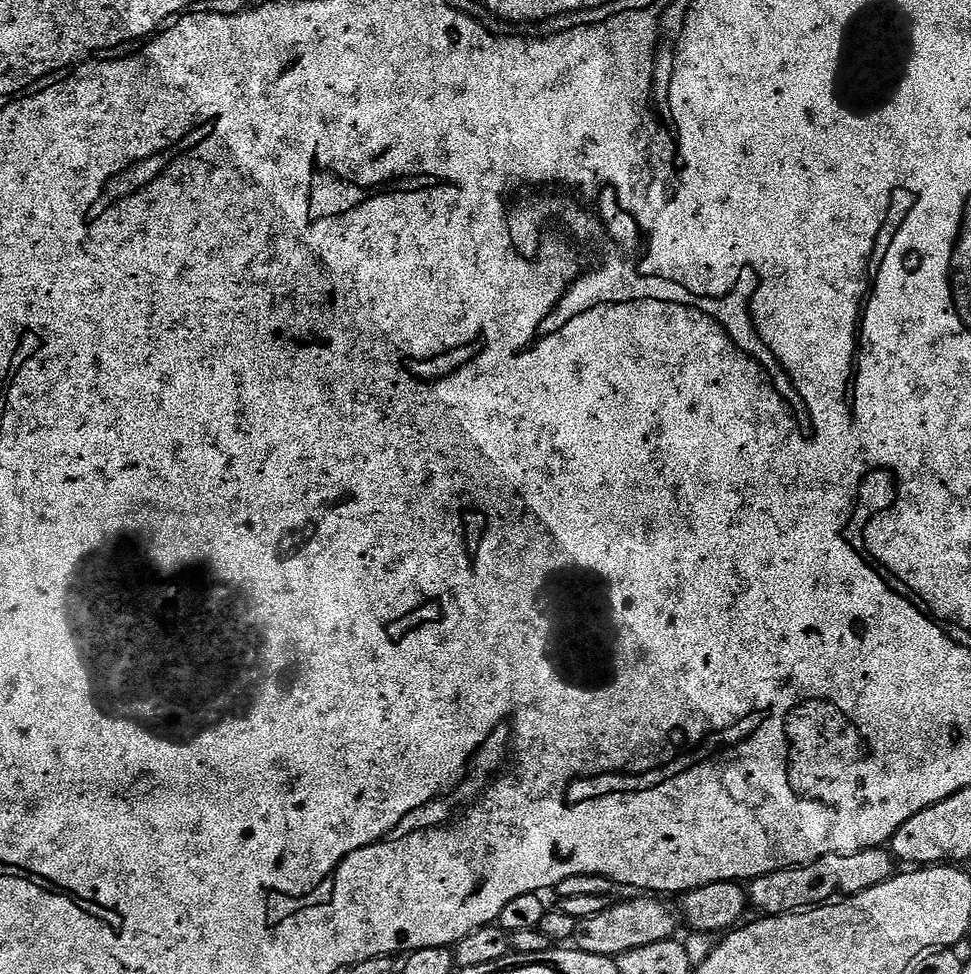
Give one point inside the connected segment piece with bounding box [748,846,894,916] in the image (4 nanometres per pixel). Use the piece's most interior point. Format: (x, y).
(790, 890)

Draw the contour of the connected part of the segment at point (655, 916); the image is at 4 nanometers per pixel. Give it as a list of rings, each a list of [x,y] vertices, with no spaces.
[[[640,894],[637,897],[637,900],[624,900],[613,908],[612,905],[606,906],[598,914],[579,921],[574,937],[575,947],[586,954],[615,958],[635,948],[654,946],[654,942],[673,939],[677,935],[677,913],[675,911],[672,913],[660,901],[663,899],[653,898],[648,894]]]

